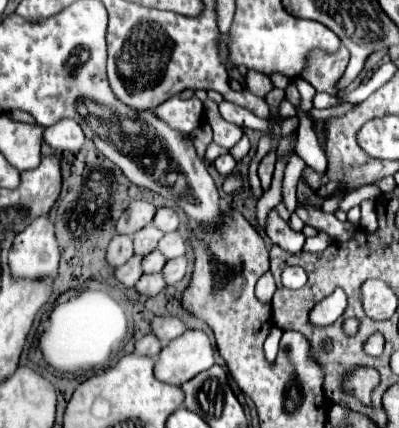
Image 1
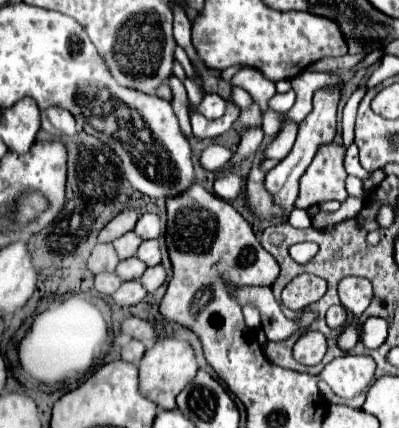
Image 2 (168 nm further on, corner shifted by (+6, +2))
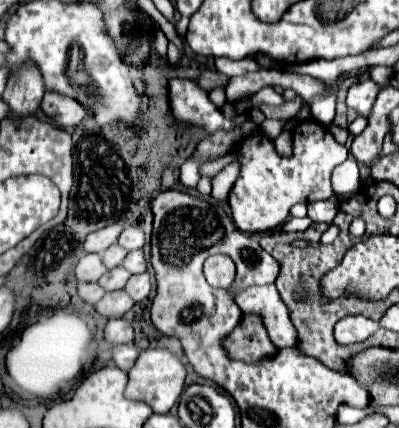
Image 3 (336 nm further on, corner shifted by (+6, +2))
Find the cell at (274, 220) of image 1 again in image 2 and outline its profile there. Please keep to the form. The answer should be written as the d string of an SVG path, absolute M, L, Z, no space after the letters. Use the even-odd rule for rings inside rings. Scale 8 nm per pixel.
M317 90L313 96L313 110L311 114L299 124L299 134L295 140L293 150L289 152L289 156L285 160L281 160L273 170L269 170L265 186L267 190L273 194L275 202L283 208L287 208L289 212L293 210L293 202L297 198L297 190L299 190L299 178L303 176L303 172L307 170L307 166L311 164L317 148L321 144L329 144L335 138L337 132L337 102L339 102L339 92L329 92L329 90Z

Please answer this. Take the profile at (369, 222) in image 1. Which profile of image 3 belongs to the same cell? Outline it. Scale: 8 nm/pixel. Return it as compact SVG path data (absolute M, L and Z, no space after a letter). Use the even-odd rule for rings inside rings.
M353 158L345 160L339 168L333 170L333 190L337 196L359 190L359 166Z

